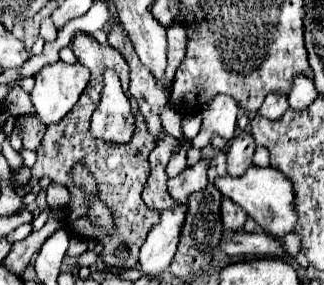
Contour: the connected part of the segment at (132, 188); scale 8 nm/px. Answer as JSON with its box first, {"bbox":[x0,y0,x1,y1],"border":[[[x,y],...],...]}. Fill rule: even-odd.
{"bbox":[32,33,160,269],"border":[[[78,33],[72,39],[70,47],[72,47],[76,59],[92,71],[92,77],[90,77],[90,83],[84,89],[82,97],[78,99],[78,103],[72,107],[72,111],[62,121],[58,121],[46,129],[42,145],[36,151],[38,159],[32,167],[32,175],[34,177],[46,175],[54,183],[62,183],[68,189],[72,189],[72,195],[78,197],[78,187],[70,181],[70,167],[74,167],[76,161],[82,161],[82,165],[86,165],[86,169],[90,169],[90,173],[94,173],[94,179],[98,185],[98,195],[108,205],[108,209],[114,213],[114,233],[106,235],[98,229],[80,229],[78,223],[72,223],[72,203],[66,205],[66,225],[70,227],[70,231],[74,235],[82,235],[84,239],[94,239],[96,243],[102,243],[104,249],[100,253],[100,259],[108,267],[132,269],[138,265],[138,251],[142,247],[142,241],[146,241],[146,235],[150,233],[150,229],[160,221],[160,213],[148,209],[142,201],[142,189],[144,189],[148,173],[150,173],[148,153],[154,149],[154,137],[148,133],[148,129],[140,129],[134,133],[130,143],[120,145],[120,143],[110,143],[110,141],[98,139],[90,133],[90,117],[92,117],[94,107],[100,101],[100,91],[102,91],[102,71],[106,67],[112,67],[122,81],[122,89],[128,93],[128,65],[116,49],[112,49],[110,45],[100,45],[96,39],[92,39],[86,33]],[[122,245],[128,247],[126,259],[116,257],[116,249]]]}

